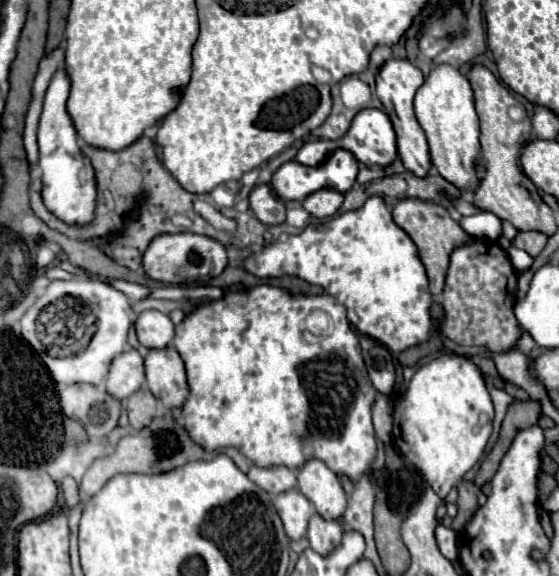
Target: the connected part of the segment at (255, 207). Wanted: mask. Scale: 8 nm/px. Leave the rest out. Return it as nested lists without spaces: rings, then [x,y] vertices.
[[[259,184],[249,194],[249,206],[253,214],[267,226],[285,222],[285,202],[273,192],[269,184]]]

